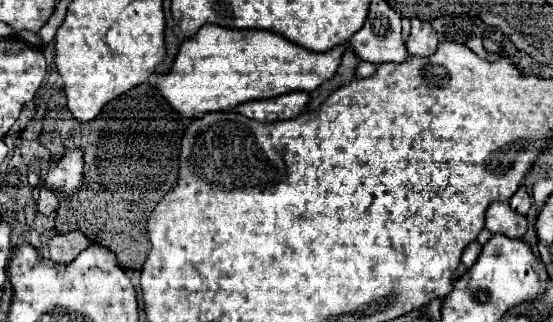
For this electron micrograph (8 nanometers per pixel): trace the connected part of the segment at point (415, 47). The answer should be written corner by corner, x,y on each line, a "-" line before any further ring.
414,18
410,38
406,40
408,52
412,56
428,56
436,50
436,44
438,44
438,36
436,36
434,28
428,22

